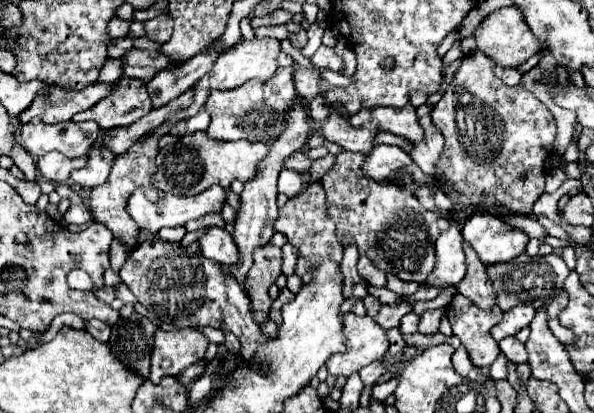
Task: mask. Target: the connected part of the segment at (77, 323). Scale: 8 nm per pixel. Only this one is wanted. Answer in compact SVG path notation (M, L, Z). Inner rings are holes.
M61 313L57 315L57 319L53 319L51 323L51 329L47 331L49 335L55 335L61 327L71 327L71 329L85 329L85 321L79 317L79 315L73 315L73 313Z

